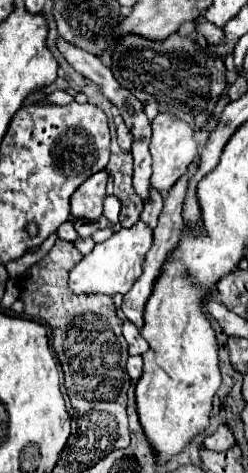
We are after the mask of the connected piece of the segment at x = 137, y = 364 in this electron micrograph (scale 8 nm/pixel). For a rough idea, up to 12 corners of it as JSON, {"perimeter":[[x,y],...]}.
{"perimeter":[[129,357],[127,373],[133,381],[141,377],[143,359]]}

